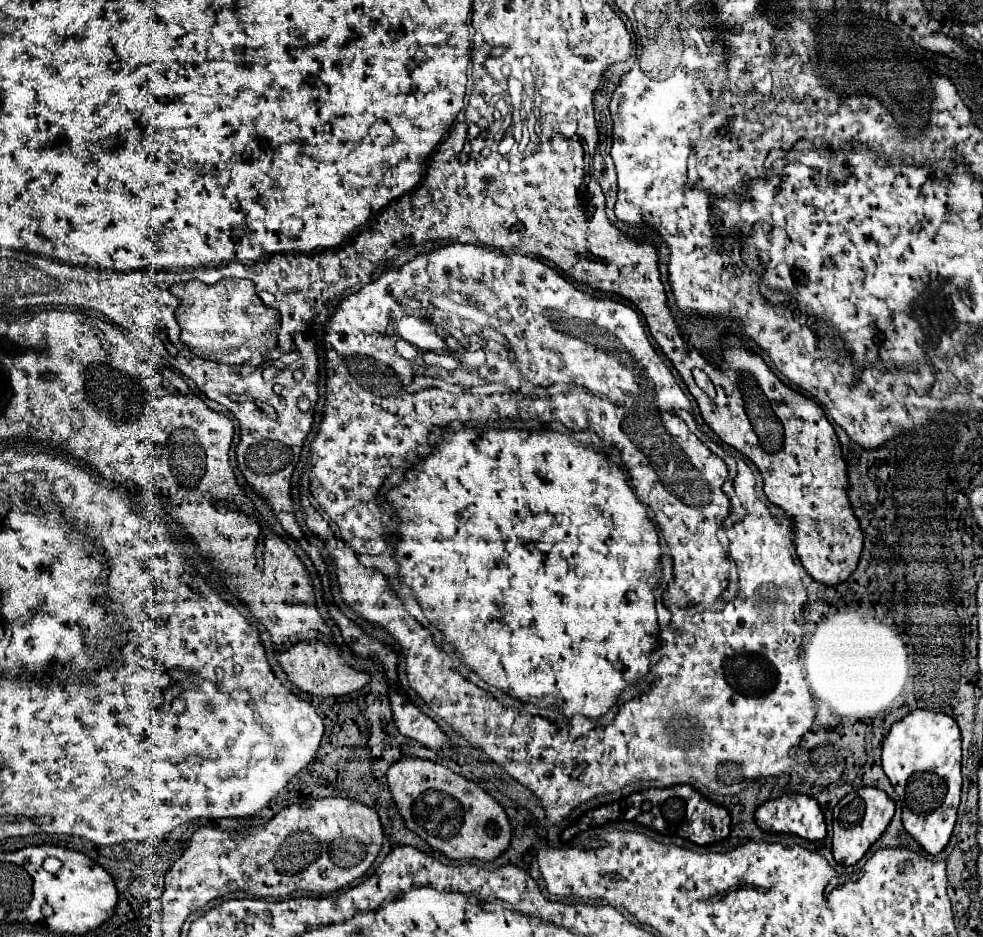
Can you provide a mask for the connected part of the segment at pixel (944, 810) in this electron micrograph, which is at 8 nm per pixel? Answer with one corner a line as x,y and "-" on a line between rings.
915,710
893,724
883,742
883,770
901,804
903,826
921,848
935,856
945,850
961,800
961,734
957,722
933,710

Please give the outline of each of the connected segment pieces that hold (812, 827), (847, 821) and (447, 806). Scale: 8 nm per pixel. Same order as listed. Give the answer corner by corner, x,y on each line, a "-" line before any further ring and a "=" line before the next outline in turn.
785,794
775,802
765,802
757,808
755,822
763,832
795,834
809,842
819,842
827,836
819,804
803,794
=
861,788
843,798
833,810
833,856
843,866
857,864
881,838
895,814
895,802
877,788
=
411,756
391,764
387,782
405,826
435,852
453,860
477,858
493,862
507,850
511,842
509,818
505,810
475,782
457,776
441,764

